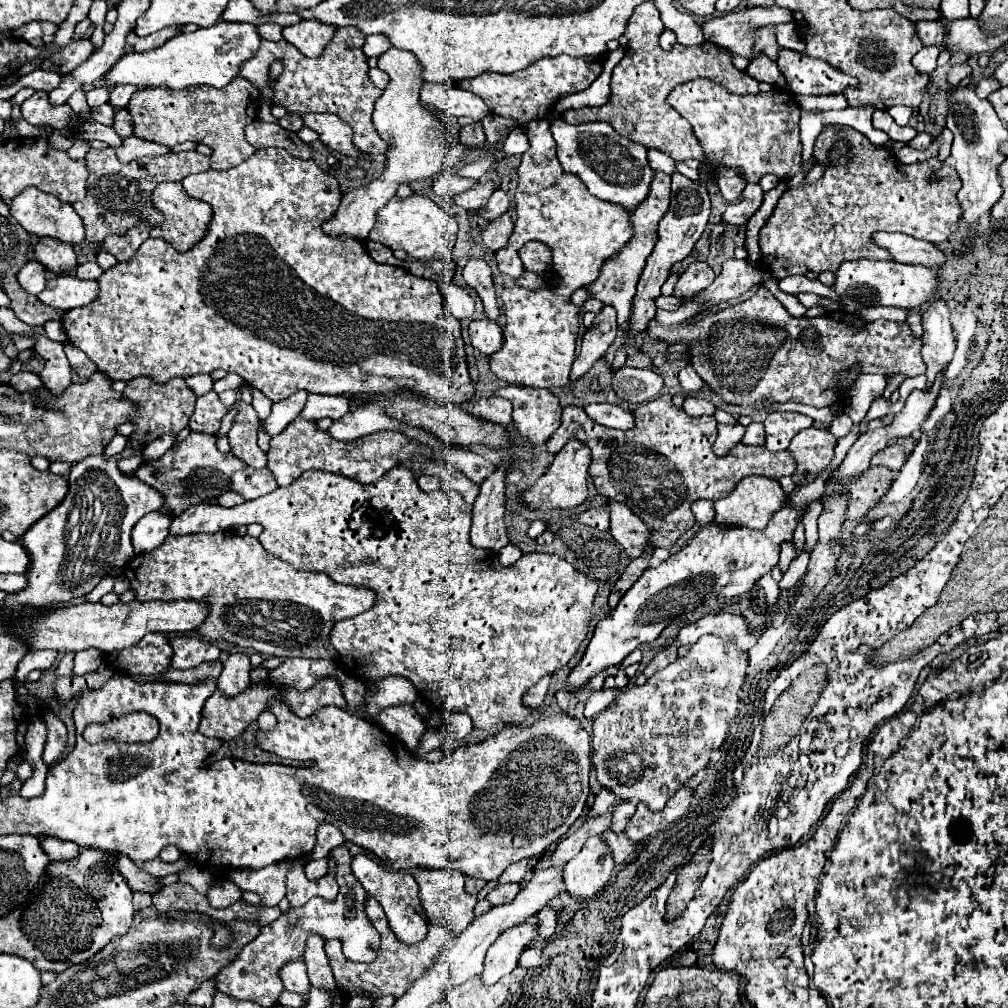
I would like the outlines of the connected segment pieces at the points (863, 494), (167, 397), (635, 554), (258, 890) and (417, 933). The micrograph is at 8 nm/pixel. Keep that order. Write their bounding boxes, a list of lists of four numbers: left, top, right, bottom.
[[847,466,895,520],[123,378,195,446],[609,502,651,560],[229,862,291,906],[351,854,427,946]]

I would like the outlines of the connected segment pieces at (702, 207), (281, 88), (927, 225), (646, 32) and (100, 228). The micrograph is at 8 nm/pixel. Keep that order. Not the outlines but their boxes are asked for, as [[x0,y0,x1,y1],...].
[[631,172,711,334],[241,26,387,154],[759,124,961,280],[563,2,759,162],[75,148,209,244]]

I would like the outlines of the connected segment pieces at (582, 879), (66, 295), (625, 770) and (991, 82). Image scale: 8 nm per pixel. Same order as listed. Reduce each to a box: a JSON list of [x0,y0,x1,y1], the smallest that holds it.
[[563,836,615,898],[37,276,99,310],[591,636,747,812],[977,76,1001,98]]

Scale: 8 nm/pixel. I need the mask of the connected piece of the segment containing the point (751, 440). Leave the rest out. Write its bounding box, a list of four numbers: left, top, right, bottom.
[743,424,765,446]

